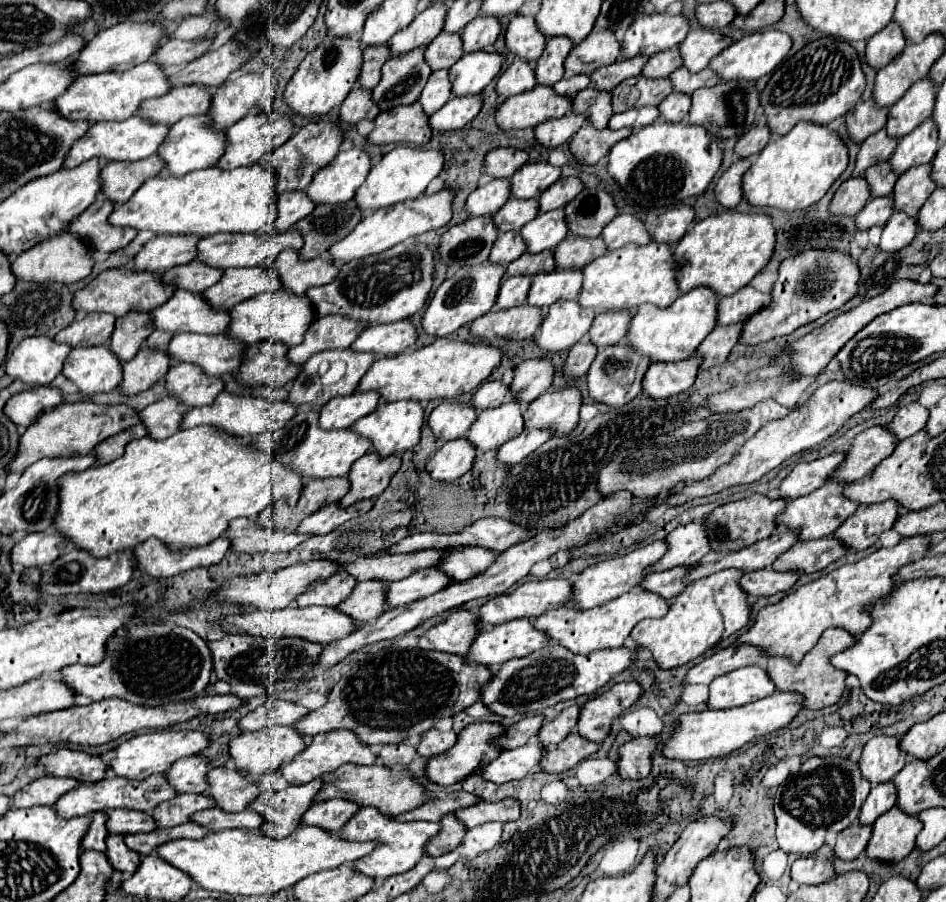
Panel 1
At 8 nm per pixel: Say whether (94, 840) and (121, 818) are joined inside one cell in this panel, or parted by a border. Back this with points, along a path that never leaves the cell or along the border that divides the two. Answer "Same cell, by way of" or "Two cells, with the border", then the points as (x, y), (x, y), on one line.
Two cells, with the border (106, 812), (108, 814), (108, 822), (106, 823), (106, 825), (109, 834)

